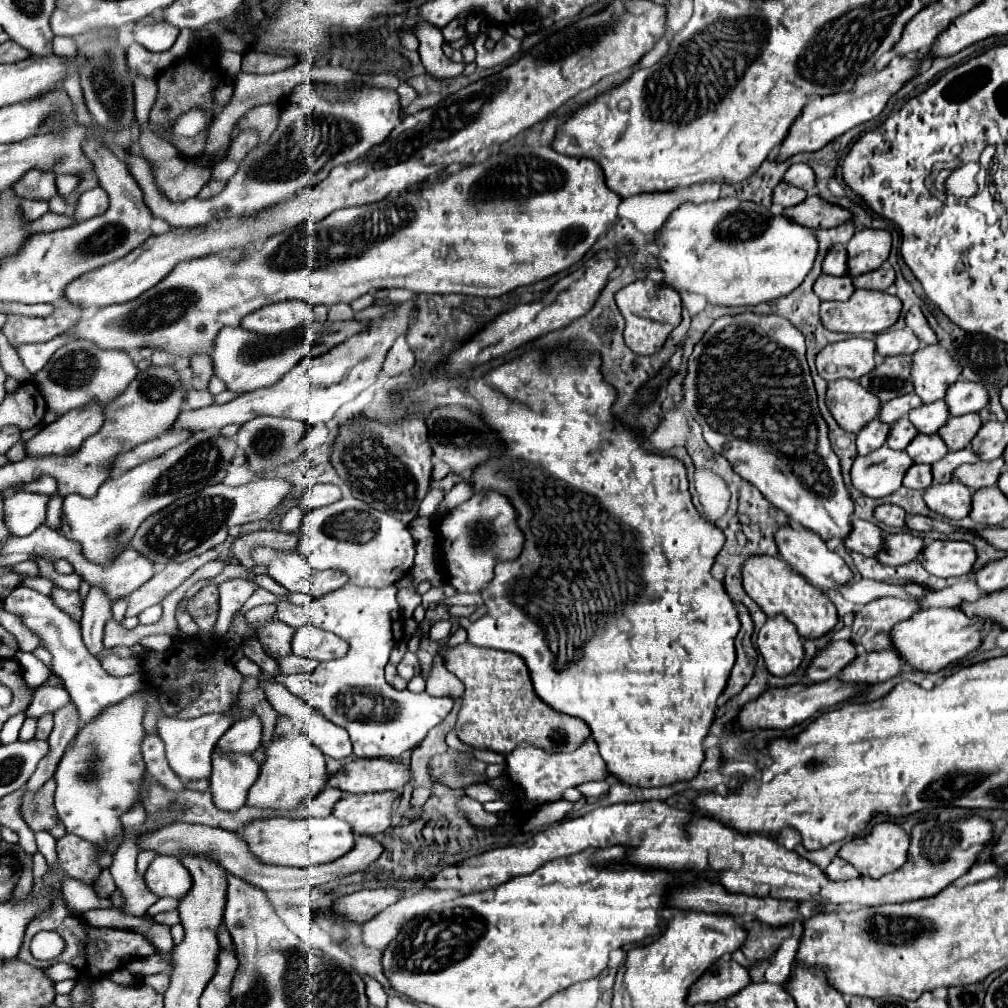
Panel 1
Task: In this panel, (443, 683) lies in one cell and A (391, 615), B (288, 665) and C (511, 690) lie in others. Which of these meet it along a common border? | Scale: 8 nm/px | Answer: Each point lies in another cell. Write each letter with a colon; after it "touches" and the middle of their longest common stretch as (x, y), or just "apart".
A: touches (440, 696)
B: apart
C: touches (452, 673)

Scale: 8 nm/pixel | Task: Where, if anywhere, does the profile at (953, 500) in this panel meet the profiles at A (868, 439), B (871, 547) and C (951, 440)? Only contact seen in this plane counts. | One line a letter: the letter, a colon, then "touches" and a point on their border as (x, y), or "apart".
A: apart
B: apart
C: apart

